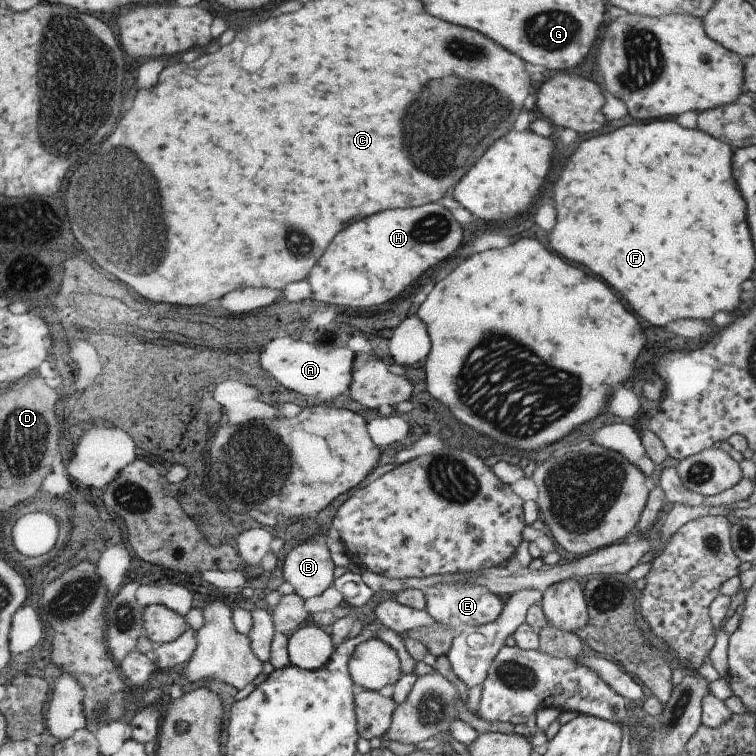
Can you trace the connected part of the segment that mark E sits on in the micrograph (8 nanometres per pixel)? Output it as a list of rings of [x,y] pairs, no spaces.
[[[465,582],[443,583],[425,589],[427,612],[444,626],[460,631],[468,627],[480,627],[495,622],[505,610],[505,603],[488,588],[481,585],[467,585]]]

